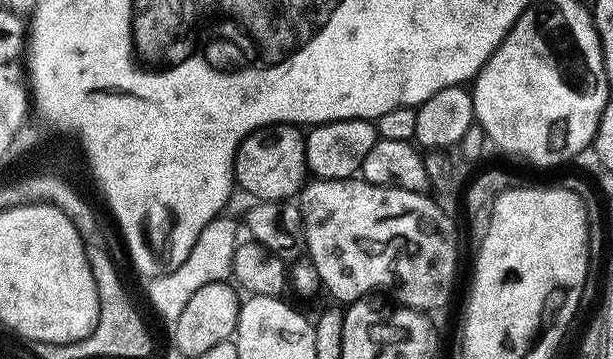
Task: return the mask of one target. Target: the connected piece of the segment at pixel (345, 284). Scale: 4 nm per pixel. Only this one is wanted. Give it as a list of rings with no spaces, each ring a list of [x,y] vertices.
[[[353,177],[351,179],[317,179],[305,182],[298,192],[298,206],[300,216],[304,222],[304,247],[307,258],[311,259],[314,269],[320,278],[323,290],[328,290],[341,304],[347,305],[356,299],[371,296],[379,287],[400,287],[400,291],[405,295],[407,306],[416,308],[417,311],[432,313],[435,307],[444,307],[448,303],[448,298],[452,295],[452,282],[456,279],[456,227],[453,216],[442,213],[438,209],[435,198],[431,194],[419,191],[407,191],[397,187],[383,187],[367,183],[363,177]]]

